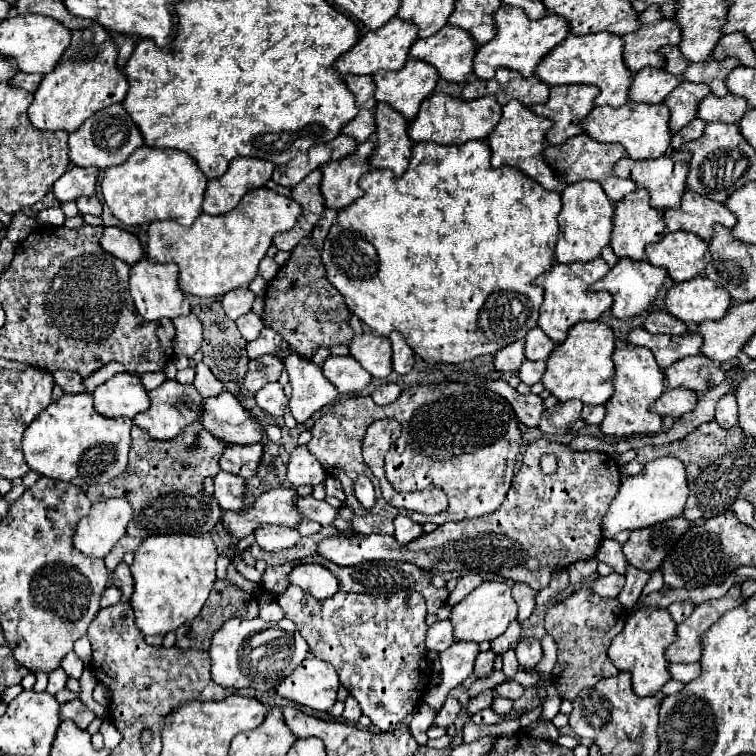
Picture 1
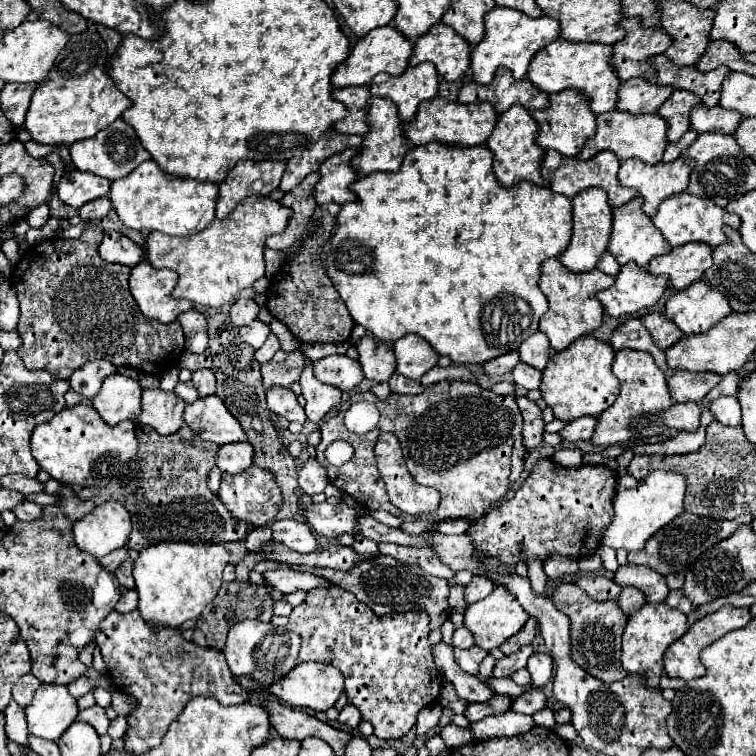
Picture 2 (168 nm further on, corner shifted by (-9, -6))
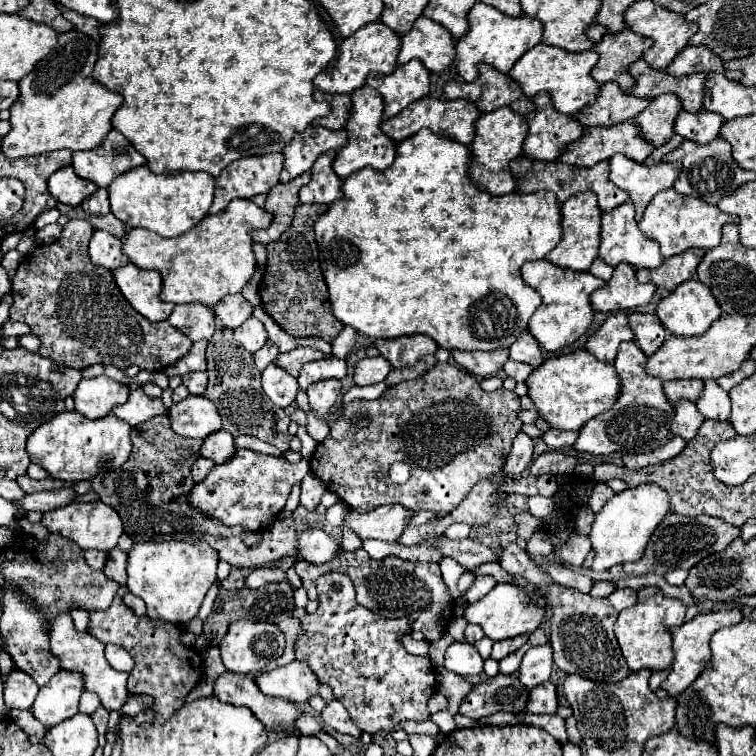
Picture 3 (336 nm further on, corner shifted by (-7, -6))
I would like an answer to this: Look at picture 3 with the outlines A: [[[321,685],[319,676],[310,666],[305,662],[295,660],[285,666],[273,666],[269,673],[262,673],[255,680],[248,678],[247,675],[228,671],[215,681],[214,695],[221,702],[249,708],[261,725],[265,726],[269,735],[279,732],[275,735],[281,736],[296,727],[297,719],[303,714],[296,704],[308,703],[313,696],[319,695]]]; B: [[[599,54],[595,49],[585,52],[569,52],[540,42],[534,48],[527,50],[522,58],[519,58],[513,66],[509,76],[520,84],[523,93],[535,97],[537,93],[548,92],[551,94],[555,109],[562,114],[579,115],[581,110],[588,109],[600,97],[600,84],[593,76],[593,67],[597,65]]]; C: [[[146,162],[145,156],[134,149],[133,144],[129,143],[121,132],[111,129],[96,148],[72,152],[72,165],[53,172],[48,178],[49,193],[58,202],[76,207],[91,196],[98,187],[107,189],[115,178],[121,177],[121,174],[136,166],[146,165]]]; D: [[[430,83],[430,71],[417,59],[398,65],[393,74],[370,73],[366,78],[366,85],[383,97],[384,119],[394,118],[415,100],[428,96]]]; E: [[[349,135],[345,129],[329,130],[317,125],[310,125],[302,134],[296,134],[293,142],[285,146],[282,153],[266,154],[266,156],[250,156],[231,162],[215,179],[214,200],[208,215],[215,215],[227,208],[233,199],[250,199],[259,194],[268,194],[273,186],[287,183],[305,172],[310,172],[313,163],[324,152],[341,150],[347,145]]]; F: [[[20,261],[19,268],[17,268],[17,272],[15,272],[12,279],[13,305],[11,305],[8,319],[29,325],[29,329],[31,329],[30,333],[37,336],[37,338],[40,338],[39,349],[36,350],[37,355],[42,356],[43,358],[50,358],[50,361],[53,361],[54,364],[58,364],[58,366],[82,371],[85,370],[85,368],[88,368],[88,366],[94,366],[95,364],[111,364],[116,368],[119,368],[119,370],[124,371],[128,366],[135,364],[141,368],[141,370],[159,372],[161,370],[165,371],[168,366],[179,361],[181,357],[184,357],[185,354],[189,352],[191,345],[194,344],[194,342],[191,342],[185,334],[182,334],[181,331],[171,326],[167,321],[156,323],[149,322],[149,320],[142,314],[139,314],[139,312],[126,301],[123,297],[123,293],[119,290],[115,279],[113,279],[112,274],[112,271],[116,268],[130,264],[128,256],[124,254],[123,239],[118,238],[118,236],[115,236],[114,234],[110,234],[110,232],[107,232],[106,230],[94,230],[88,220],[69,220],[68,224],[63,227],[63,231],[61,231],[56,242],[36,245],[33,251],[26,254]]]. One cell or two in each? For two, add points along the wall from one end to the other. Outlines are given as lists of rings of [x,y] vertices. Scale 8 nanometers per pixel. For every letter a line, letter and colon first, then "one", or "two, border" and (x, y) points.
A: two, border (255, 680), (256, 685), (264, 693), (282, 697), (295, 704)
B: one
C: two, border (72, 165), (72, 168), (80, 177), (90, 180), (98, 186)
D: one
E: two, border (282, 152), (283, 162), (279, 174), (280, 180)
F: two, border (95, 230), (88, 242), (89, 258), (95, 264), (112, 270)

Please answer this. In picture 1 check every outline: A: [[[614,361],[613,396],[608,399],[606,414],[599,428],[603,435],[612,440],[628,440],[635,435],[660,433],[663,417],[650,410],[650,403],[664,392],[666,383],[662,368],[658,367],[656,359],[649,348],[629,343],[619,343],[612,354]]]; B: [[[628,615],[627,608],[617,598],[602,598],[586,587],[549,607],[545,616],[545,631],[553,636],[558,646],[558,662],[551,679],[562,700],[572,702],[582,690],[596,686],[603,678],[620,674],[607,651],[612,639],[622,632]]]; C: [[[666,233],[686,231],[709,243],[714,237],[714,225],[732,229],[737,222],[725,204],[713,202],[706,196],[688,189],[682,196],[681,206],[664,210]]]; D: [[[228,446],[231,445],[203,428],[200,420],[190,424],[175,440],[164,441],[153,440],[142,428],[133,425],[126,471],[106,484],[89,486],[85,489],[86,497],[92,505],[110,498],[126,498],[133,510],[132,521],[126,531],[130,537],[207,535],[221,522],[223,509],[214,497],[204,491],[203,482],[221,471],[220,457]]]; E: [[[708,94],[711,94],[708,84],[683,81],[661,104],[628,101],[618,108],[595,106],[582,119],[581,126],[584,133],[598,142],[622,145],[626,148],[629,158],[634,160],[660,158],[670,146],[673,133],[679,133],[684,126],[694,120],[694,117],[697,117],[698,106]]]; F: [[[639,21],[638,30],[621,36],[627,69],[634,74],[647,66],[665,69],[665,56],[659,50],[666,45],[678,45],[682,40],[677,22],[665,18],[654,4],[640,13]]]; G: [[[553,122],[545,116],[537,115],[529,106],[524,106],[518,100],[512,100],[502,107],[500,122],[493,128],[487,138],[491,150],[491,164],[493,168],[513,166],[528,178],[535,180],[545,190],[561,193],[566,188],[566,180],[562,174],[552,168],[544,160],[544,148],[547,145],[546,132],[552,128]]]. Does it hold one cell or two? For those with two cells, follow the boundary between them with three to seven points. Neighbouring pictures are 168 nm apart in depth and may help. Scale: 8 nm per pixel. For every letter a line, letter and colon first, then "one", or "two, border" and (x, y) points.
A: one
B: one
C: one
D: one
E: two, border (662, 103), (669, 109), (668, 127), (672, 133)
F: one
G: one

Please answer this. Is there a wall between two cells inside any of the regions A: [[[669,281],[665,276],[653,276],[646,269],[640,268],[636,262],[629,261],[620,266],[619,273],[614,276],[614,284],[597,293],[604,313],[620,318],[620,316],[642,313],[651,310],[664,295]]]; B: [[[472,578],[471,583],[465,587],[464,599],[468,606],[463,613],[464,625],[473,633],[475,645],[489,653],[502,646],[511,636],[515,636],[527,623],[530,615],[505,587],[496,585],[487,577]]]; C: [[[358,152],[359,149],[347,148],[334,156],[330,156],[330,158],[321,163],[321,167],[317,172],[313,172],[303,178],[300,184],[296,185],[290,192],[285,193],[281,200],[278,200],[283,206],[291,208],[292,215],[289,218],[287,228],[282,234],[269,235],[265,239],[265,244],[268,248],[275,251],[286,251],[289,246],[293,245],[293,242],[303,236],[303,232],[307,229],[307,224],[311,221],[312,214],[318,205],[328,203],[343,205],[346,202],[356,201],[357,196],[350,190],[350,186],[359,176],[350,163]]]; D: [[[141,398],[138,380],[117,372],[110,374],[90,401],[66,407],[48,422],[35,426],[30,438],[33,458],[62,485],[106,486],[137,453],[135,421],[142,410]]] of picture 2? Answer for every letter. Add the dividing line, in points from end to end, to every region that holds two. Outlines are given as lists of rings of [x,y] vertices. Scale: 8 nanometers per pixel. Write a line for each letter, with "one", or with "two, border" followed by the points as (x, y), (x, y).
A: one
B: two, border (495, 584), (494, 588), (487, 595), (468, 604)
C: two, border (318, 171), (319, 178), (312, 186), (311, 191), (318, 204)
D: two, border (90, 401), (98, 415), (109, 425), (122, 420), (132, 420), (134, 422)

